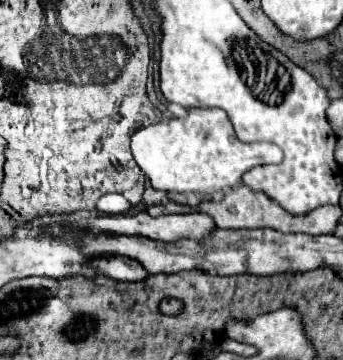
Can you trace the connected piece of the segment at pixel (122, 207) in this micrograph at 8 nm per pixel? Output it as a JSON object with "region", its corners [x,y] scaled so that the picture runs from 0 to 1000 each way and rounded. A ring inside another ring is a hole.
{"region":[[[318,536],[318,542],[300,542],[283,564],[283,586],[294,592],[312,592],[312,597],[347,597],[347,592],[364,592],[376,586],[388,569],[376,564],[376,553],[364,553],[364,542],[353,536]]]}

